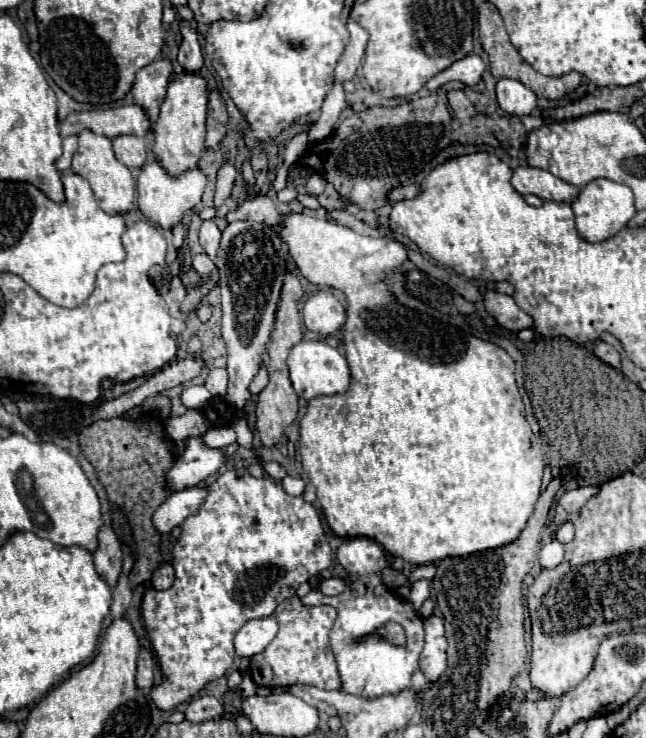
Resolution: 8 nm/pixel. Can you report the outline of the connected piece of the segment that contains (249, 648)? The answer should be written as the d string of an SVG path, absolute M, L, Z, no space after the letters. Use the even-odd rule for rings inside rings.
M273 616L249 620L235 636L237 656L251 658L251 656L263 652L269 646L269 642L277 636L277 630L279 630L279 626Z

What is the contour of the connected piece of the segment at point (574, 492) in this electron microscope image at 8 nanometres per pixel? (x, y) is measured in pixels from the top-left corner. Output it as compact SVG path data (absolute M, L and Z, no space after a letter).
M587 486L587 488L569 488L561 494L561 498L557 500L565 510L567 514L575 514L581 510L581 506L597 492L599 488L597 486Z

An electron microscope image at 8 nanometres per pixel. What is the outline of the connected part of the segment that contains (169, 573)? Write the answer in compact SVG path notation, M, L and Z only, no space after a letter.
M163 564L155 574L153 574L153 588L155 590L167 590L173 586L175 580L175 572L171 564Z

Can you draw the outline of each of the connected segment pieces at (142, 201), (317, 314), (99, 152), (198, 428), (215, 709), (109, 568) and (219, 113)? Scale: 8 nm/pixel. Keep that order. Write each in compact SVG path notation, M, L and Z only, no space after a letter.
M153 160L141 168L141 174L137 178L139 210L145 214L145 218L149 218L157 226L173 228L177 222L181 222L181 218L187 210L195 208L201 202L201 194L205 190L205 184L207 184L207 178L199 166L185 170L179 176L171 176L165 172L165 168L157 160Z
M315 292L303 306L305 326L321 336L335 334L345 322L345 308L331 292Z
M83 130L79 134L79 148L73 154L71 170L75 174L83 176L91 184L91 188L93 188L97 200L99 200L99 206L105 212L117 214L117 212L127 212L127 210L133 208L133 200L135 200L133 176L129 172L129 168L115 158L113 148L111 148L111 140L107 136L97 136L95 132Z
M187 410L183 416L169 418L165 422L165 434L171 440L185 440L191 436L201 436L209 428L211 428L209 422L205 420L203 412L199 412L199 410Z
M207 694L195 696L193 700L189 700L185 708L185 720L189 722L203 722L209 718L219 718L219 716L223 716L223 706L219 704L219 700Z
M101 526L97 540L99 544L93 552L95 568L111 586L115 586L121 574L121 544L111 526Z
M219 92L209 94L209 110L207 110L207 150L217 150L221 140L227 134L227 110L219 96Z

